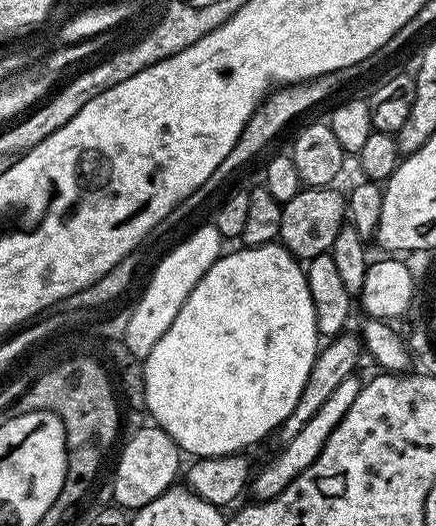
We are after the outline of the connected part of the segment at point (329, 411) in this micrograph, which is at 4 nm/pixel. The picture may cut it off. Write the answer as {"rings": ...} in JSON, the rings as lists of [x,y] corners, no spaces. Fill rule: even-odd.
{"rings":[[[355,375],[344,379],[336,387],[336,391],[332,391],[330,398],[320,406],[320,411],[316,411],[316,415],[312,415],[312,419],[308,419],[308,423],[304,423],[304,428],[296,435],[296,439],[285,442],[282,450],[271,459],[270,463],[262,470],[255,472],[252,477],[252,493],[254,489],[255,498],[258,501],[267,501],[276,495],[280,495],[280,491],[284,491],[284,487],[288,487],[288,483],[292,483],[292,479],[296,479],[296,475],[300,475],[300,471],[304,471],[308,467],[312,467],[312,463],[316,463],[316,455],[320,455],[320,451],[324,447],[324,443],[328,443],[328,435],[332,435],[332,431],[336,429],[336,423],[340,423],[340,419],[344,419],[344,415],[348,415],[348,407],[352,407],[352,403],[356,403],[356,395],[360,395],[364,381],[361,376]]]}

